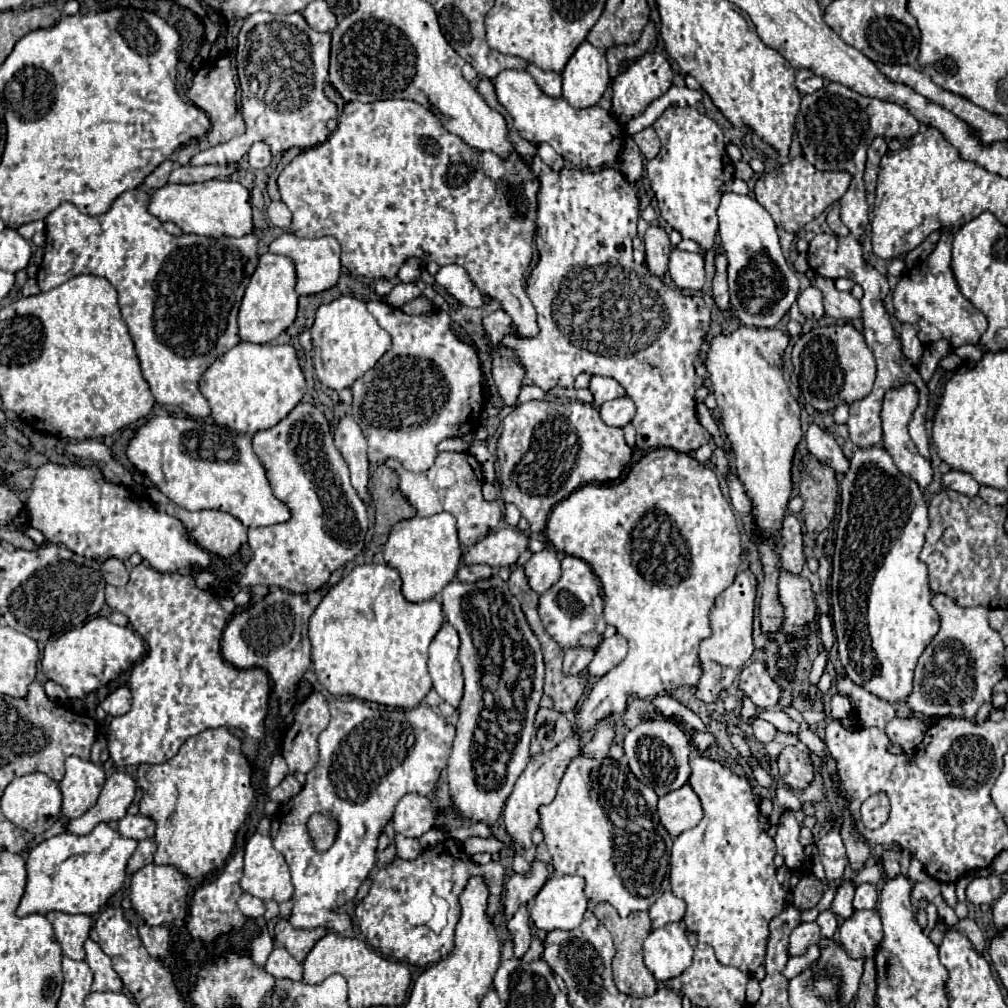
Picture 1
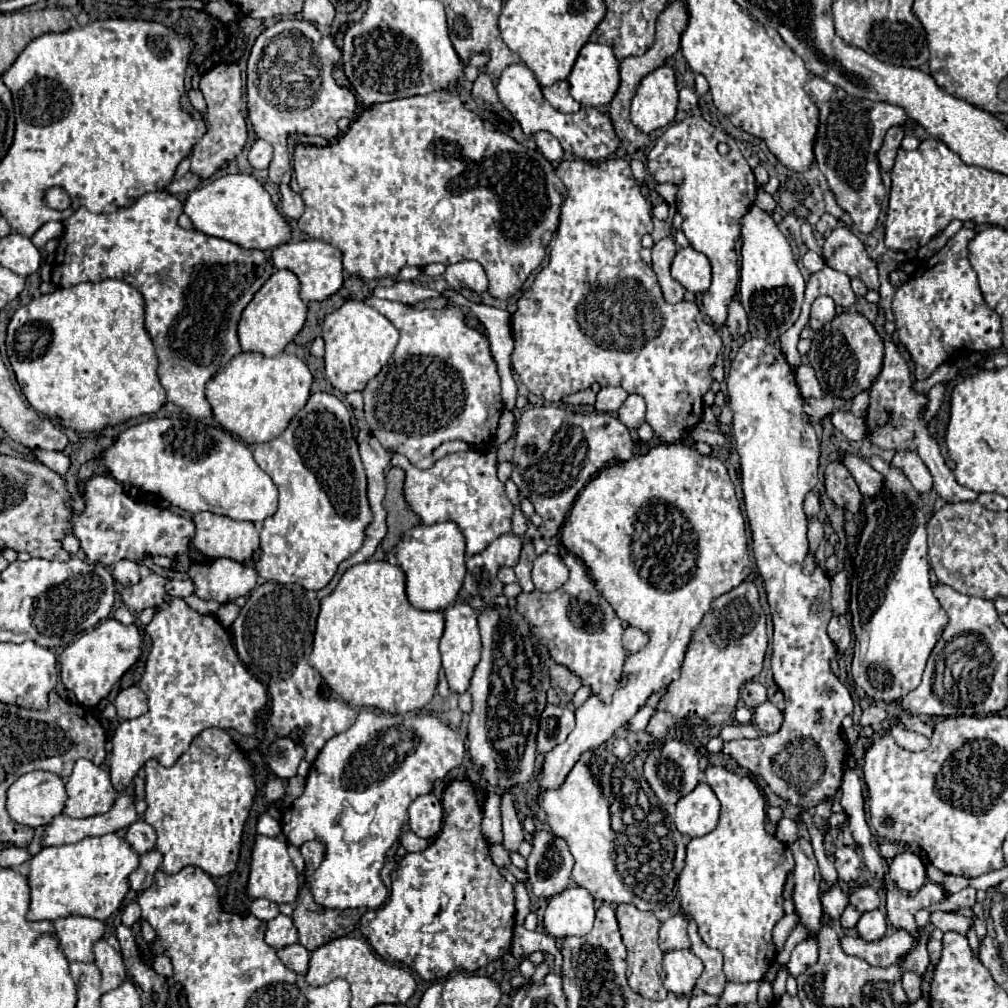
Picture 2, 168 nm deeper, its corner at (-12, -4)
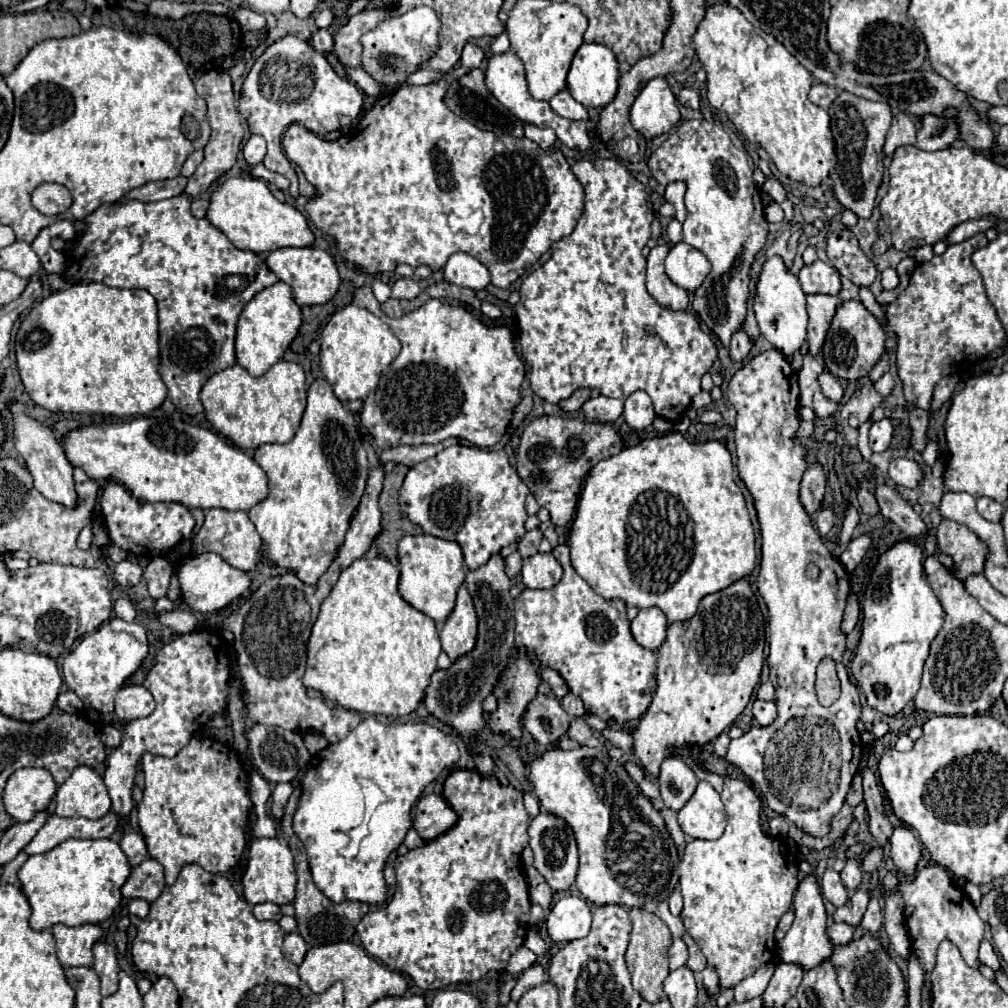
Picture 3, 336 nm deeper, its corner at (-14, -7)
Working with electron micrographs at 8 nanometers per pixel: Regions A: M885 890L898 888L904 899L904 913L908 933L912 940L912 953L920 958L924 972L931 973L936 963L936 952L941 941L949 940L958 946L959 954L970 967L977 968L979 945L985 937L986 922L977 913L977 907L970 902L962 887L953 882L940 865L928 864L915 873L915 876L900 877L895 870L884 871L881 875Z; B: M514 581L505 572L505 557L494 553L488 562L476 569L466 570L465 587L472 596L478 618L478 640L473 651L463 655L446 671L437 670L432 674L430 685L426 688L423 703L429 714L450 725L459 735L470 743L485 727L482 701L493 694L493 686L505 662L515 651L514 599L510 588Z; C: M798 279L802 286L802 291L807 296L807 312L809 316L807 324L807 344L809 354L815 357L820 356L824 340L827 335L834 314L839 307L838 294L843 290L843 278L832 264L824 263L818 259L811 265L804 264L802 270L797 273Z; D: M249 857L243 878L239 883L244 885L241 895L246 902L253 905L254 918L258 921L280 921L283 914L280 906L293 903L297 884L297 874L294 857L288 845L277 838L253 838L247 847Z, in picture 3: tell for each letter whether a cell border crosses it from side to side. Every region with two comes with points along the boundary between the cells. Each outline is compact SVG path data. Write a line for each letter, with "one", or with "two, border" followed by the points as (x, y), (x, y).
A: one
B: one
C: two, border (807, 296), (815, 293), (837, 296)
D: two, border (253, 905), (268, 901), (274, 902), (279, 906)

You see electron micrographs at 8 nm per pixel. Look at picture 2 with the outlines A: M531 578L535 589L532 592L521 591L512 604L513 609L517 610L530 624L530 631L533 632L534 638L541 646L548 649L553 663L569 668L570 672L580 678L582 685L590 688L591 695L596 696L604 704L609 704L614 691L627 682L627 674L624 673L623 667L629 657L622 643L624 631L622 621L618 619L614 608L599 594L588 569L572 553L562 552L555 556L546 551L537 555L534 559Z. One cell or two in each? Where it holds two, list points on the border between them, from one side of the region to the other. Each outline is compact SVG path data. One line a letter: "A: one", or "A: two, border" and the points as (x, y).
A: two, border (562, 554), (561, 559), (568, 570), (565, 582), (549, 592), (535, 589)

